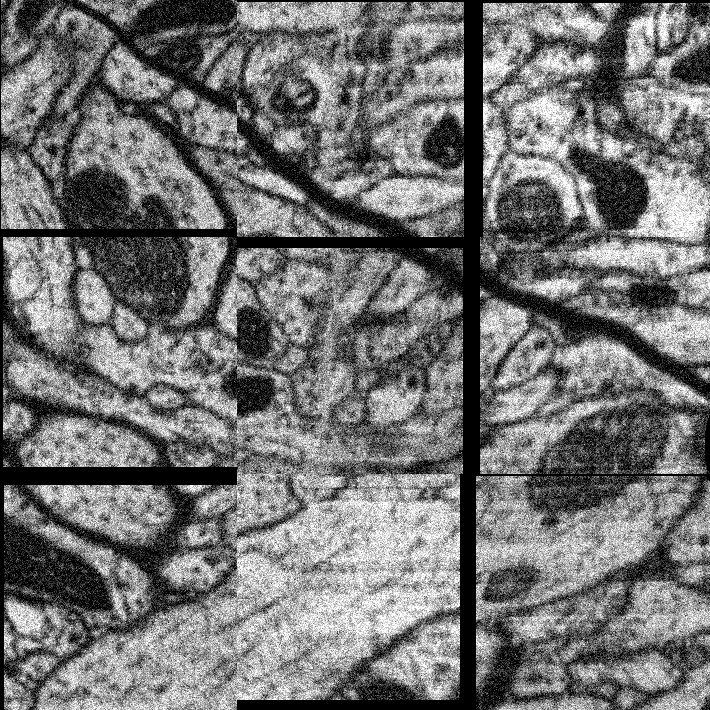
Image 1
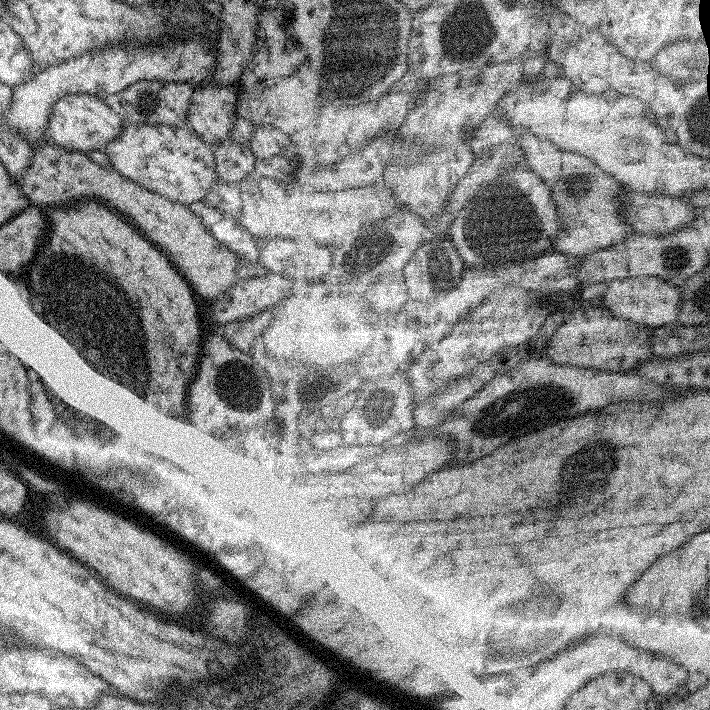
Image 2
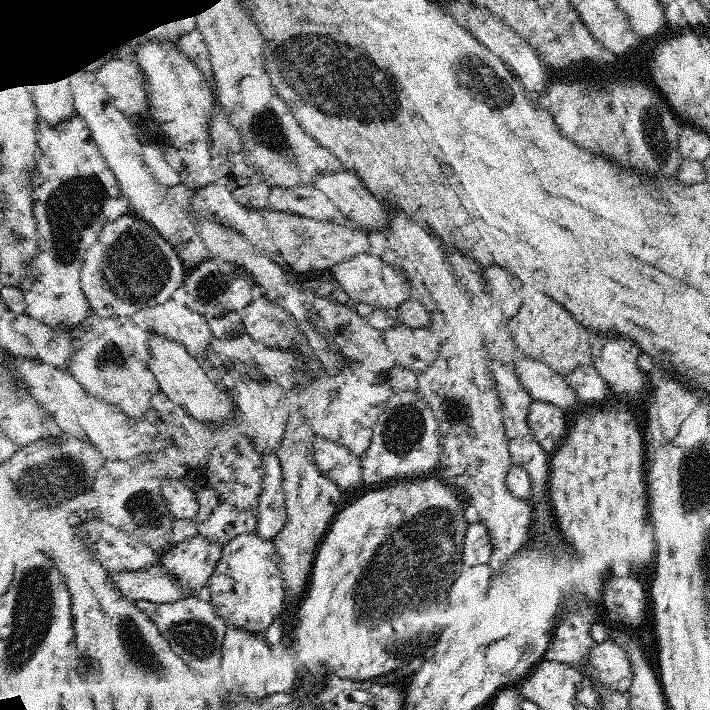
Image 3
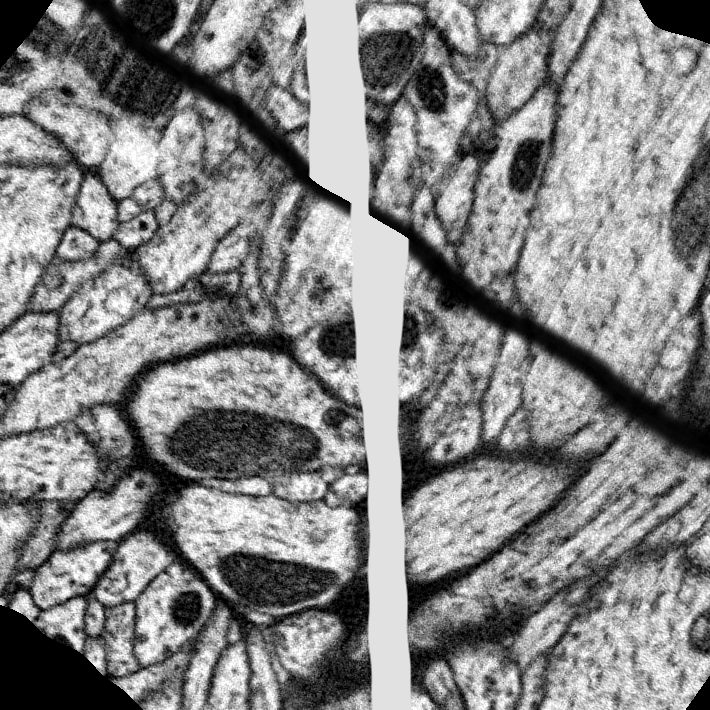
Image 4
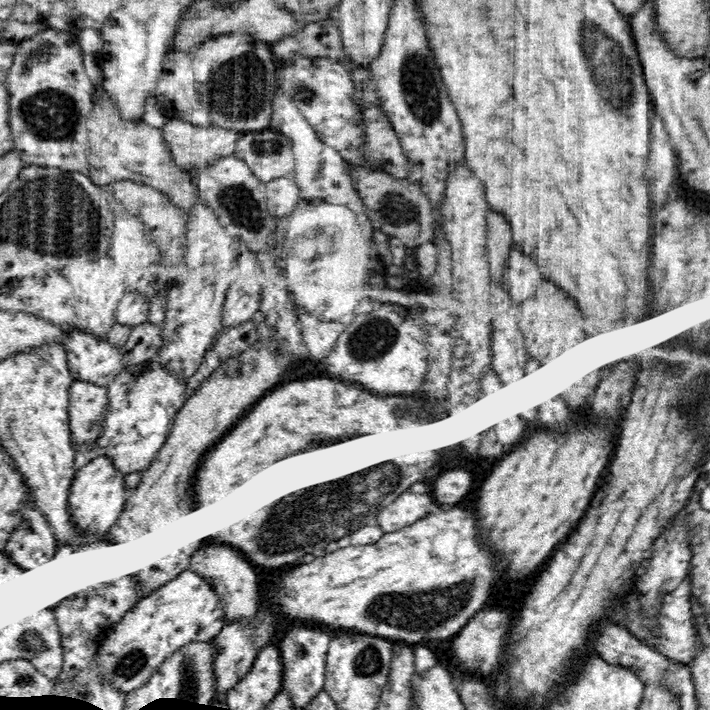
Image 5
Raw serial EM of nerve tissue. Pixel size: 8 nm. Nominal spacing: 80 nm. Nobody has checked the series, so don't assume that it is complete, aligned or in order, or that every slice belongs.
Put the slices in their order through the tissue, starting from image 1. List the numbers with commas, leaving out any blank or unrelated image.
1, 3, 2, 5, 4

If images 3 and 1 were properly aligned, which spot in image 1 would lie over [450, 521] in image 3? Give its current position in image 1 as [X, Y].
[168, 317]

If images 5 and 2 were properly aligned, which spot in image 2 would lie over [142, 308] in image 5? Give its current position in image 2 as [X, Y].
[270, 150]

